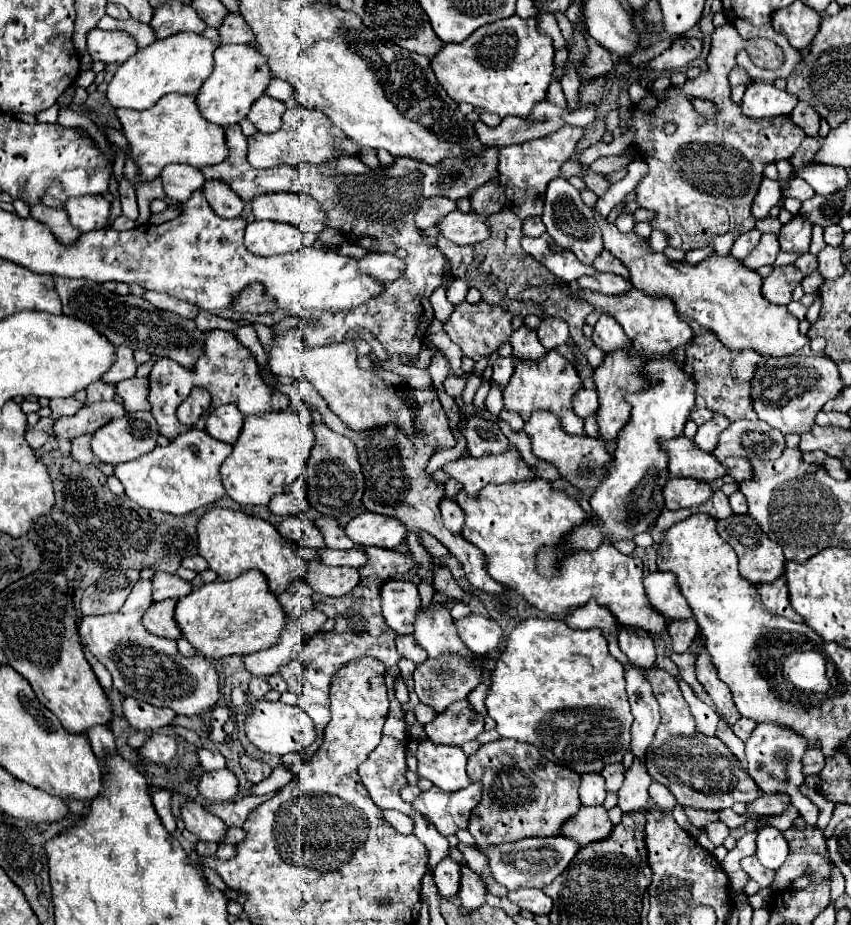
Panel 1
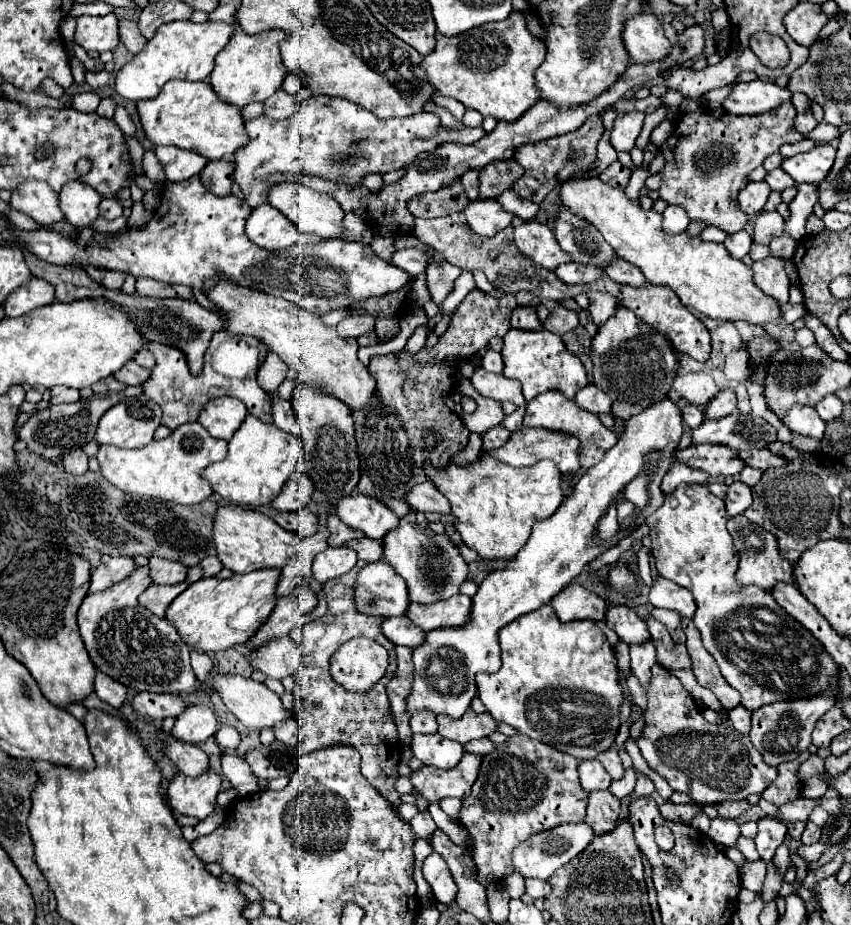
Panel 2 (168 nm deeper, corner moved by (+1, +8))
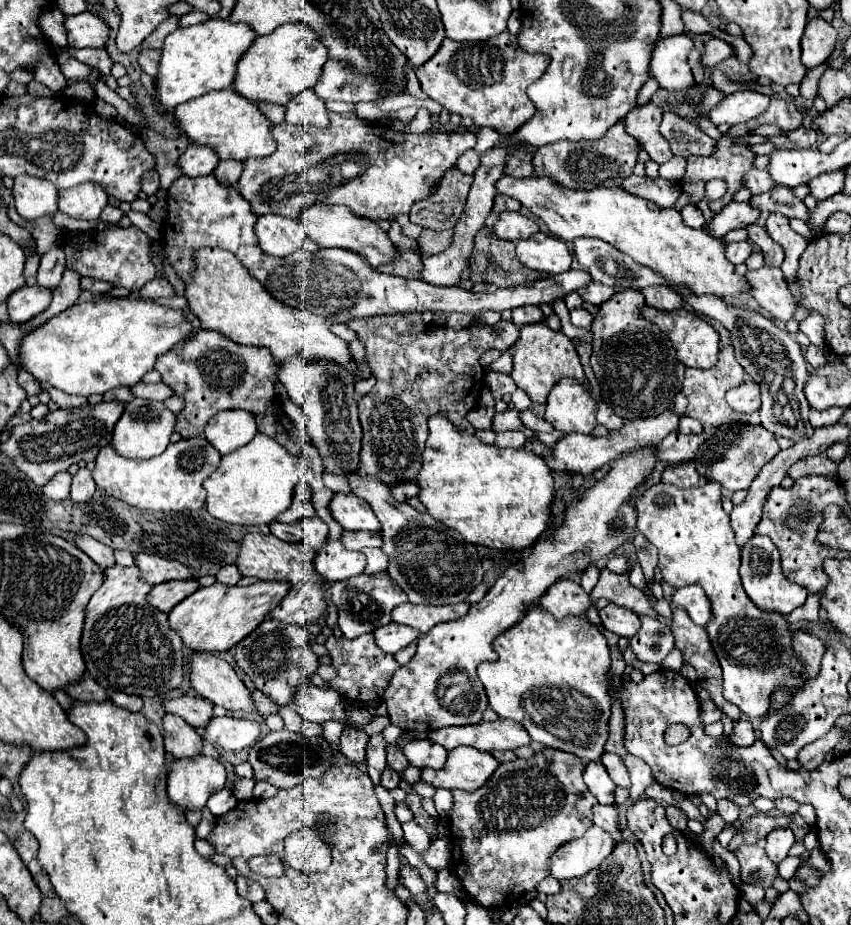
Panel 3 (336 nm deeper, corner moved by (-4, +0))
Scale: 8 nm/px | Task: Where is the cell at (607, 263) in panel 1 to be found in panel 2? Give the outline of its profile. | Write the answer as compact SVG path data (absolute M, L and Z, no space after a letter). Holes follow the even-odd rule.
M612 258L610 264L606 266L606 274L618 282L618 284L630 284L630 286L642 286L646 284L646 278L644 274L630 262L622 260L622 258Z

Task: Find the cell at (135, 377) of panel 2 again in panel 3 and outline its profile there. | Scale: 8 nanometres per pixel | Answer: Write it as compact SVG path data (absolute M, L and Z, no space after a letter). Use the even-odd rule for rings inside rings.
M137 382L133 388L133 394L139 396L139 398L147 398L147 400L159 400L159 402L165 402L167 398L171 398L175 392L163 384L163 382L157 382L157 384L145 384L145 382Z

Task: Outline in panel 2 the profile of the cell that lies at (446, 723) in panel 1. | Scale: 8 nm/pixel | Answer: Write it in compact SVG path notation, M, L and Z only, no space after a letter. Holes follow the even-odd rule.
M466 710L462 718L448 718L446 714L438 714L438 734L460 744L466 744L474 738L486 738L494 730L496 722L486 712L476 714L474 710Z

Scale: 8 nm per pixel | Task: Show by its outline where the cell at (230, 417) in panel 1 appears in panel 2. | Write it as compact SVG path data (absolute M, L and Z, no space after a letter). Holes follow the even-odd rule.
M224 396L210 400L206 408L200 412L198 422L208 430L210 436L230 440L234 432L240 428L240 422L246 418L248 410L236 398Z

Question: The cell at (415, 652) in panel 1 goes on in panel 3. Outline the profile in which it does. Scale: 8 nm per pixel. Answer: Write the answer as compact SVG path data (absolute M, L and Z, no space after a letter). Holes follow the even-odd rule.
M389 622L387 626L381 626L379 630L375 630L373 636L375 636L375 644L383 652L395 654L401 648L405 648L407 644L411 644L419 636L419 632L411 630L409 626L399 626L395 622Z

